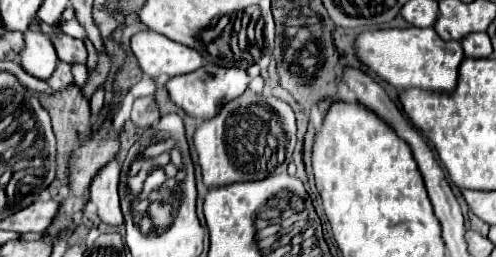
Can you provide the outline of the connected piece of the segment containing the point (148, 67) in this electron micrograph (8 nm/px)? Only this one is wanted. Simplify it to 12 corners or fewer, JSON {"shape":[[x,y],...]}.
{"shape":[[153,31],[131,49],[153,79],[203,65],[199,51]]}

